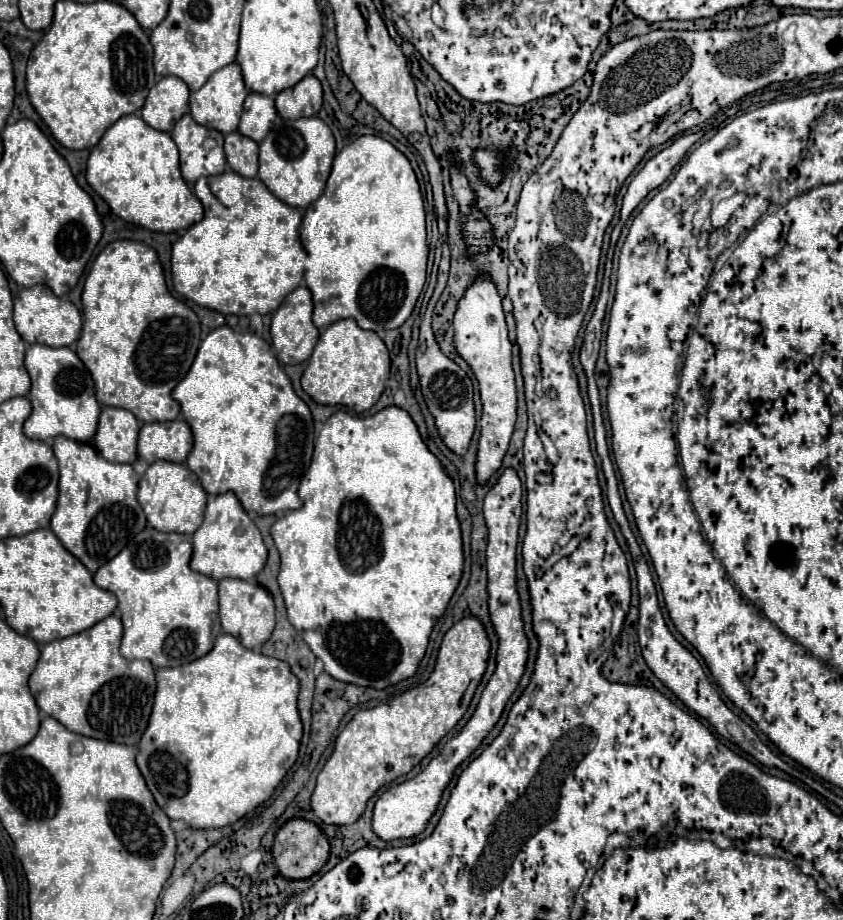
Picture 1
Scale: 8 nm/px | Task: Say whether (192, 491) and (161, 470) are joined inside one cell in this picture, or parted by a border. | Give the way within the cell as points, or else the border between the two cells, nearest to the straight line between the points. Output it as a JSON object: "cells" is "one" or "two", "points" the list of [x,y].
{"cells":"one","points":[[184,484]]}

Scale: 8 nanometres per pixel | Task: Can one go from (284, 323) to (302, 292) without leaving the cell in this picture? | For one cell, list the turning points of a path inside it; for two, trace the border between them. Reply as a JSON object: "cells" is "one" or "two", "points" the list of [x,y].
{"cells":"one","points":[[281,318]]}

